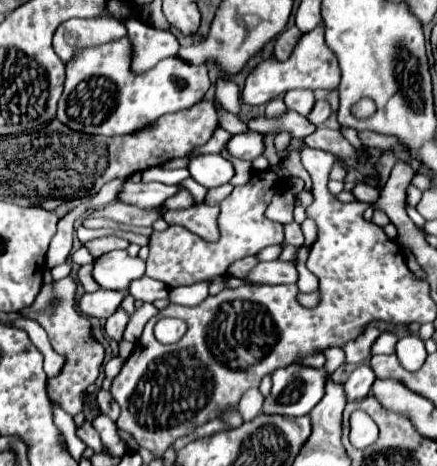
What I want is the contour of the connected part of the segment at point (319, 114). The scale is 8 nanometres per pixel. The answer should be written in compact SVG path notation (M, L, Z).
M317 101L315 107L311 109L311 113L307 115L307 119L309 119L313 125L321 125L329 115L331 115L329 103L327 103L327 101Z

